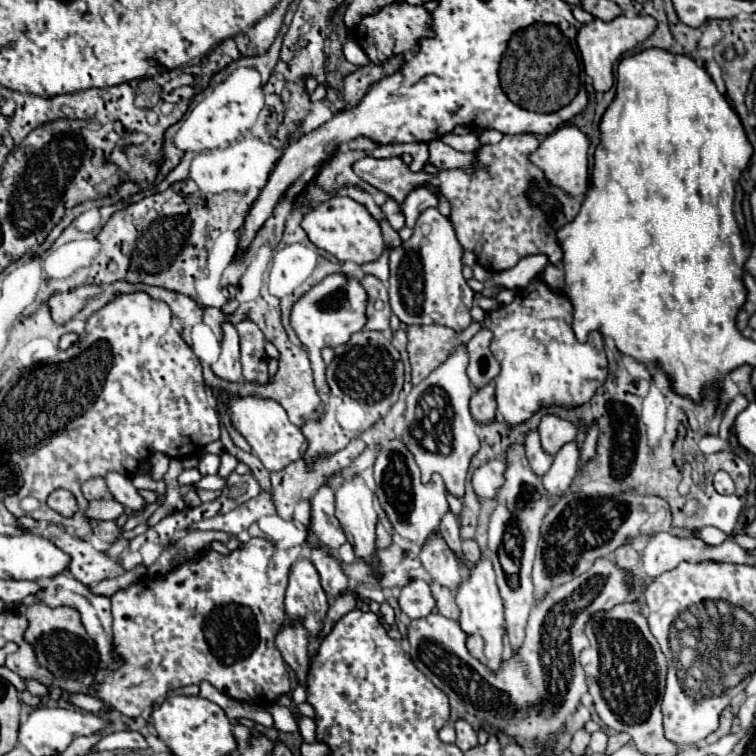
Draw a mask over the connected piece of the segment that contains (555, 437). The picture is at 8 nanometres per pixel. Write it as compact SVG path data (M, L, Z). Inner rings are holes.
M554 415L542 417L538 431L540 431L542 449L552 457L560 451L562 445L566 445L566 443L576 439L576 427L570 421L558 419Z

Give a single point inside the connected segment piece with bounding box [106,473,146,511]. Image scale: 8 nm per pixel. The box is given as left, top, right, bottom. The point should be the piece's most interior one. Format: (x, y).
(124, 492)

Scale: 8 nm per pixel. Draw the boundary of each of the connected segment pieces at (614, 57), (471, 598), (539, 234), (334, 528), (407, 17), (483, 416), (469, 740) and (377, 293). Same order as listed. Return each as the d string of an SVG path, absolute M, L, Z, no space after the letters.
M620 15L618 19L614 19L610 23L594 19L592 23L584 25L578 31L578 39L576 39L578 49L580 49L580 55L582 55L582 61L584 61L586 75L592 77L596 91L606 93L606 91L612 89L612 85L614 85L614 65L622 59L624 53L632 51L638 43L646 41L656 31L656 25L658 25L658 21L654 17L642 17L642 15L626 17L626 15Z
M482 557L476 567L470 571L470 579L462 581L462 585L456 591L456 603L460 607L460 627L466 633L466 647L472 657L476 657L480 663L484 663L488 669L498 671L502 663L502 651L504 651L504 599L500 597L496 575L492 569L492 563Z
M530 133L504 135L504 139L496 145L480 145L474 153L472 173L464 169L440 171L438 175L430 175L426 171L412 173L400 157L364 157L354 163L354 173L396 203L402 203L408 193L418 187L436 187L450 203L450 217L460 245L466 251L472 251L478 265L486 271L508 271L520 259L538 253L546 255L552 265L558 265L562 261L562 249L552 223L558 223L558 229L562 229L574 221L581 203L580 199L574 199L544 181L544 173L530 161L530 153L534 153L538 145L538 137Z
M324 485L312 499L312 533L322 545L338 549L346 543L346 535L334 515L334 491Z
M392 3L390 7L384 7L378 15L362 19L362 23L354 29L352 35L354 39L362 39L356 43L364 49L368 59L374 65L380 65L394 55L406 55L406 53L414 55L418 51L420 41L432 35L432 15L424 7L414 7L408 3Z
M488 383L486 387L478 389L470 401L470 411L474 421L478 423L492 423L496 419L496 399L494 399L494 385Z
M458 719L458 721L454 723L454 729L456 729L456 745L458 745L462 751L468 751L470 747L476 747L476 745L478 745L476 731L474 731L474 727L472 727L466 719Z
M364 275L360 283L368 293L368 311L366 311L368 323L366 323L366 329L386 331L390 327L390 315L392 315L386 285L380 279L376 279L374 275Z

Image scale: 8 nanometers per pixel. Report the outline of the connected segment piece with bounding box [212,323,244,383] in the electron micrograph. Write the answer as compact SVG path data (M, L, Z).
M224 323L224 341L222 341L222 353L220 359L212 365L212 371L216 377L230 381L230 383L242 383L242 365L240 365L240 347L238 347L238 333L234 325Z

